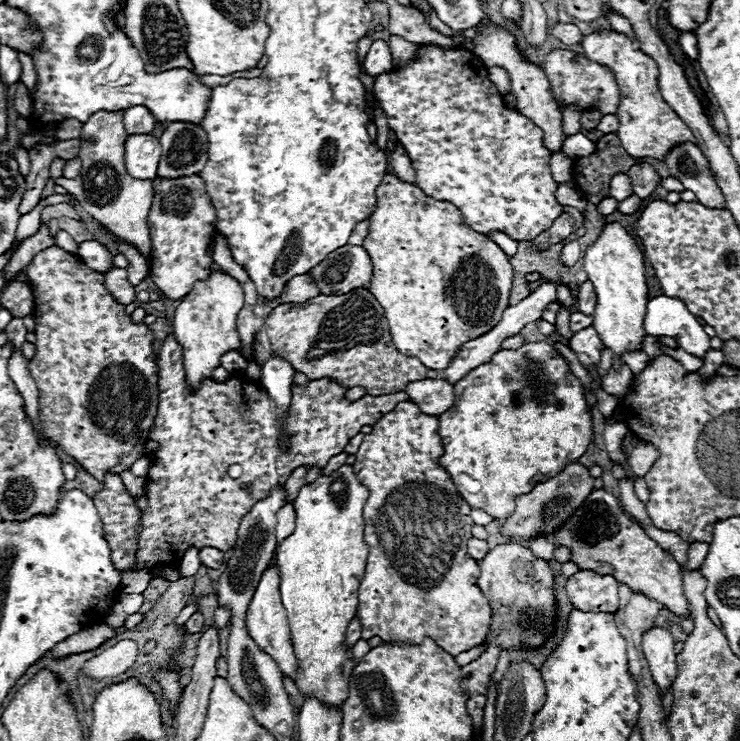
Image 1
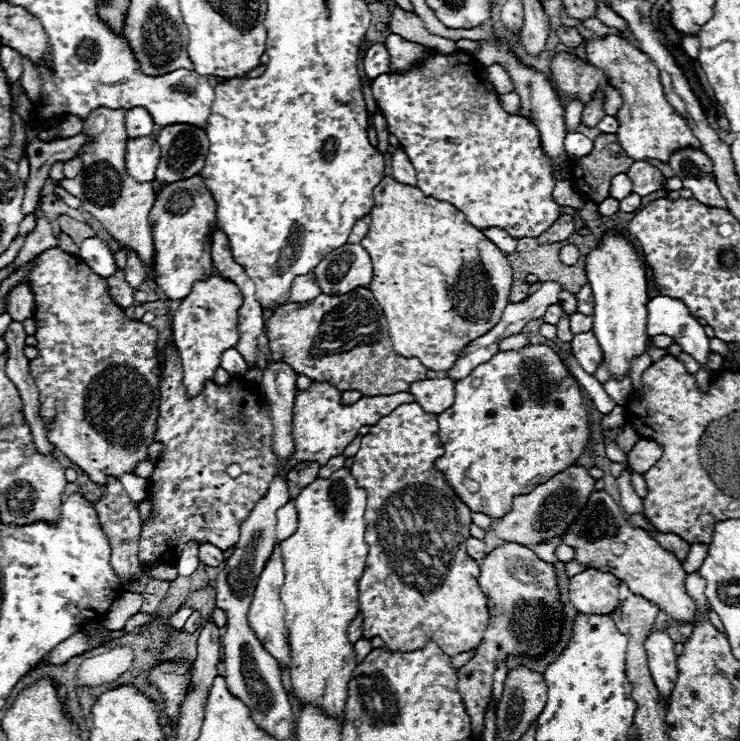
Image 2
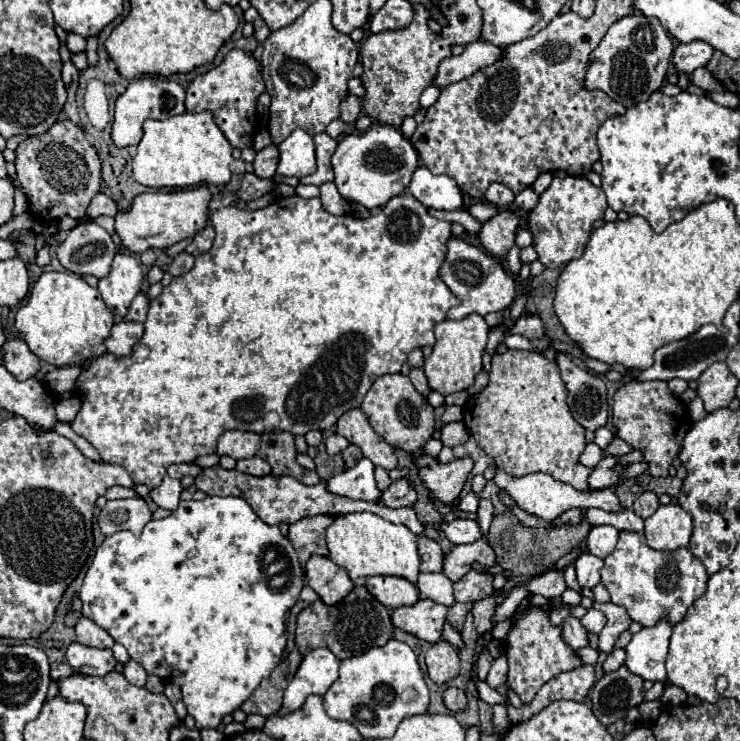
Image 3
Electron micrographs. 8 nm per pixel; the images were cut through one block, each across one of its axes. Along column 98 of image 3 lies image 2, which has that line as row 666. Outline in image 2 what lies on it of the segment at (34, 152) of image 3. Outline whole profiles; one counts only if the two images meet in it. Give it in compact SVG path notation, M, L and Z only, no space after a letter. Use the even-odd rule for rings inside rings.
M166 662L150 672L150 682L156 684L158 690L162 692L162 698L166 704L164 714L170 718L170 722L176 722L180 704L186 696L186 690L190 684L188 670L192 670L192 666L178 664L178 662Z

